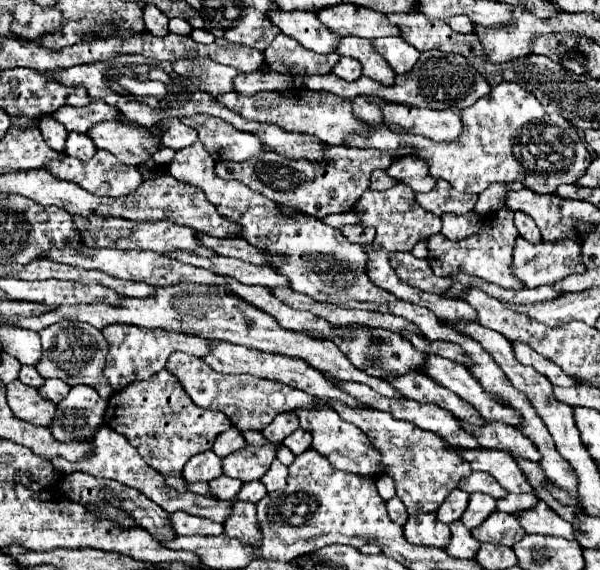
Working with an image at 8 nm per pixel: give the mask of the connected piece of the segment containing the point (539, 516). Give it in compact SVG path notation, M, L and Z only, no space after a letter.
M537 501L537 507L531 507L529 511L517 511L513 513L521 527L527 533L539 533L539 535L557 535L565 539L573 537L573 527L565 519L561 519L545 501Z

